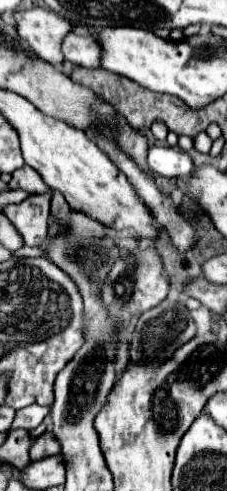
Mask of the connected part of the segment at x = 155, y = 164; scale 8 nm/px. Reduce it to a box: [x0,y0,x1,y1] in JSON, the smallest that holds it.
[147,147,193,179]

